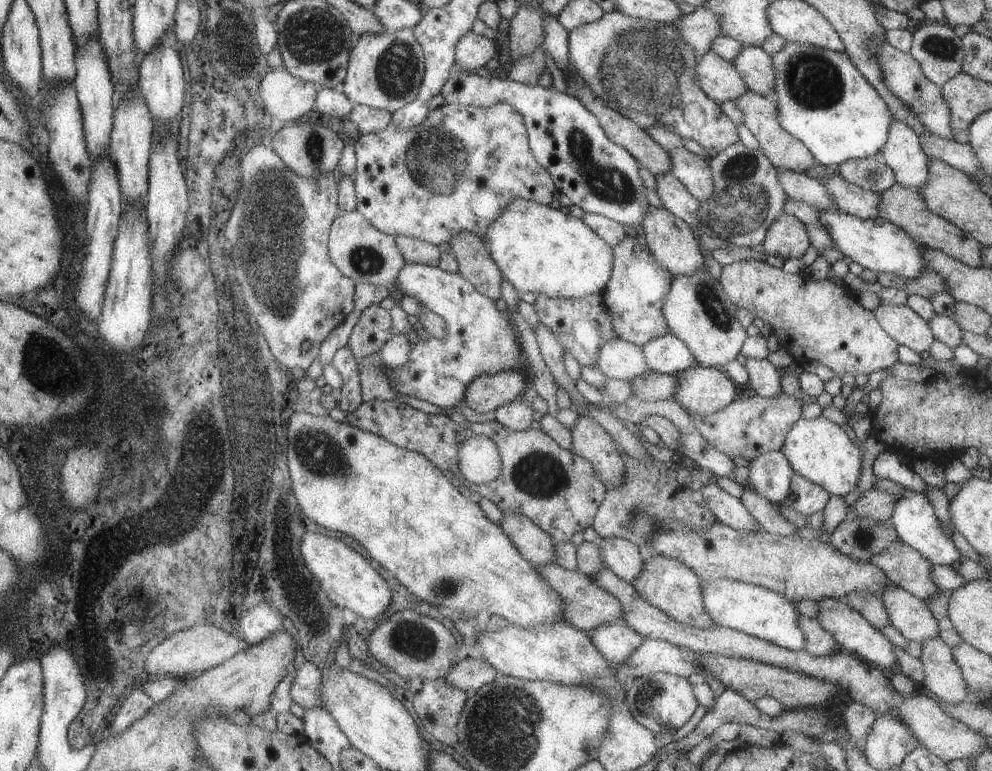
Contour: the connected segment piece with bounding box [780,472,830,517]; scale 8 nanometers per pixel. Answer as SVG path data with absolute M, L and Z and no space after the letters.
M794 472L790 480L789 494L780 504L807 517L817 510L822 510L829 497L830 494L824 488Z

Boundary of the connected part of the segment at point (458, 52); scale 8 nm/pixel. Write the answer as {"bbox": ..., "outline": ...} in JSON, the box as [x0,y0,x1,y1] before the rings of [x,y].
{"bbox":[454,31,495,70],"outline":[[[467,31],[455,45],[454,60],[456,68],[473,70],[481,66],[491,66],[495,56],[495,44],[484,36]]]}

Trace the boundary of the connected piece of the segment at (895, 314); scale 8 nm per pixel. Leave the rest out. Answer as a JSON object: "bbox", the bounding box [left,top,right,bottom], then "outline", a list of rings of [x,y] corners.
{"bbox":[872,303,934,353],"outline":[[[879,303],[872,310],[879,326],[899,345],[919,353],[927,351],[934,339],[926,320],[905,305]]]}

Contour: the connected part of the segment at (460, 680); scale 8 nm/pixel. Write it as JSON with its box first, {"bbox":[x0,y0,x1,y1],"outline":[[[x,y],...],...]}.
{"bbox":[444,659,498,693],"outline":[[[470,659],[458,661],[451,666],[449,674],[444,680],[451,684],[453,688],[459,688],[467,693],[467,690],[477,690],[481,686],[489,684],[495,680],[498,671],[483,659]]]}

